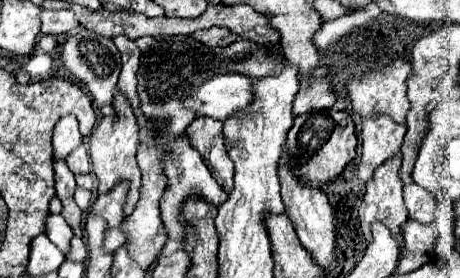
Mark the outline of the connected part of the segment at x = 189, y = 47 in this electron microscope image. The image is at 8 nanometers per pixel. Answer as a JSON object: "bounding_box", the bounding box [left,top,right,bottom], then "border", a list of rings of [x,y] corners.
{"bounding_box":[136,35,286,135],"border":[[[188,35],[140,37],[140,39],[136,39],[136,45],[142,51],[140,71],[138,71],[138,95],[140,95],[140,101],[142,101],[142,111],[150,119],[164,123],[172,135],[180,135],[182,131],[186,131],[186,127],[197,118],[194,111],[186,109],[182,105],[182,99],[186,99],[190,93],[194,93],[194,89],[198,89],[198,85],[208,81],[212,75],[216,75],[216,73],[242,73],[242,75],[248,75],[248,77],[266,77],[266,75],[280,73],[284,61],[286,61],[278,45],[276,47],[264,47],[264,45],[258,45],[258,43],[248,41],[248,39],[238,39],[236,43],[224,47],[224,49],[210,49],[210,47],[194,41]]]}

